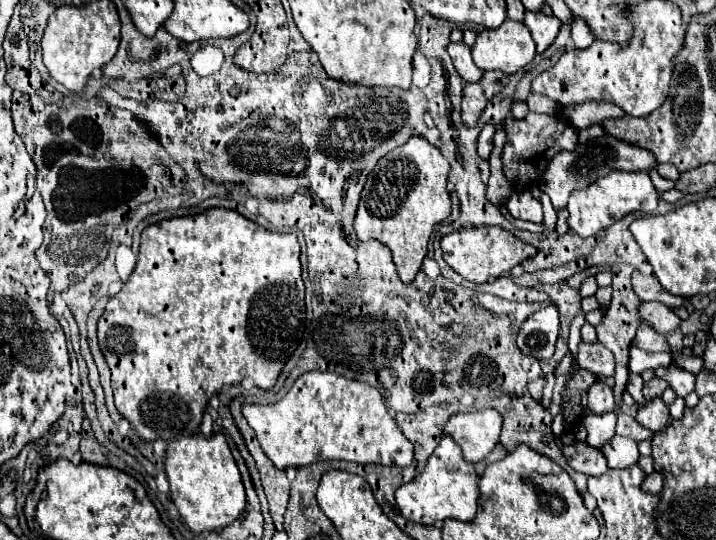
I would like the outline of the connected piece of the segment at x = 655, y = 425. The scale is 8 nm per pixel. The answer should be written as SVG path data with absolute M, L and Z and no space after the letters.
M654 397L650 399L644 407L638 409L636 413L636 421L642 423L646 429L652 429L652 431L662 431L668 421L670 421L670 409L668 405L662 401L662 397Z

